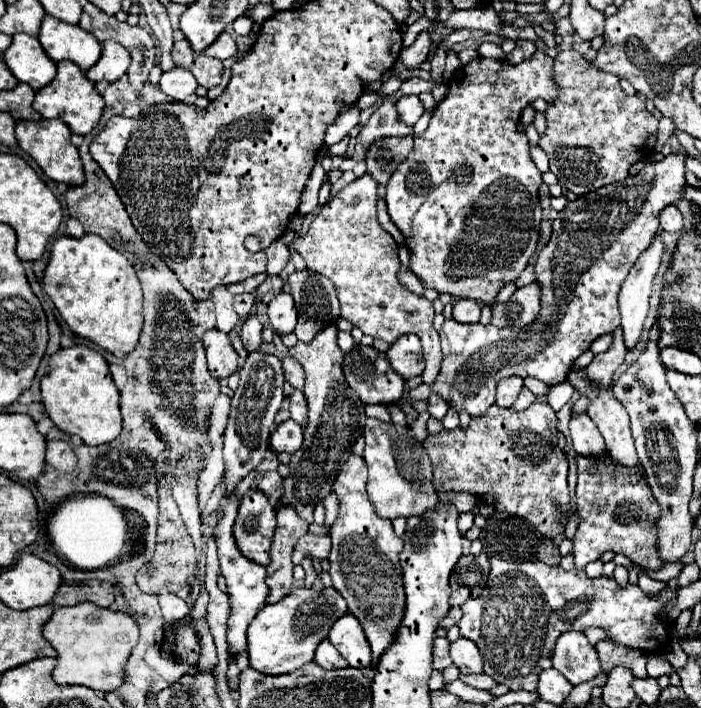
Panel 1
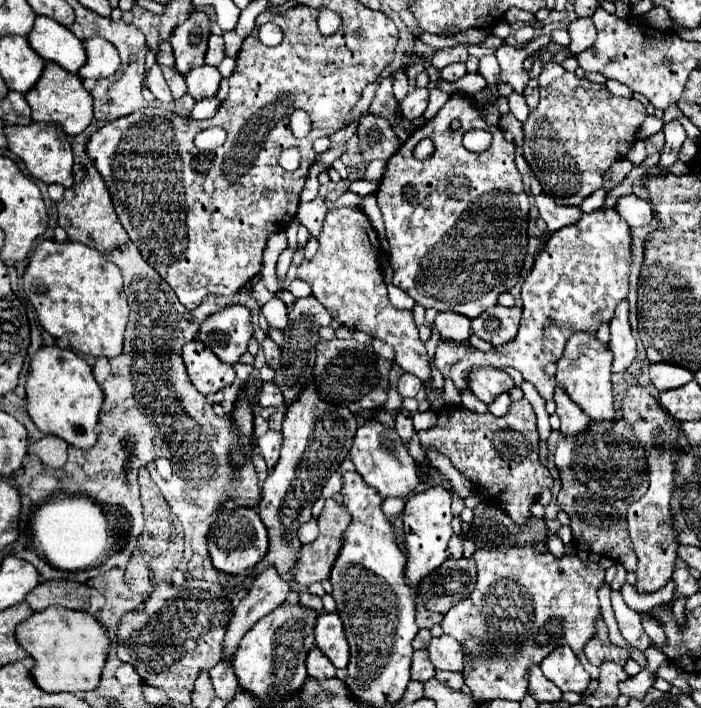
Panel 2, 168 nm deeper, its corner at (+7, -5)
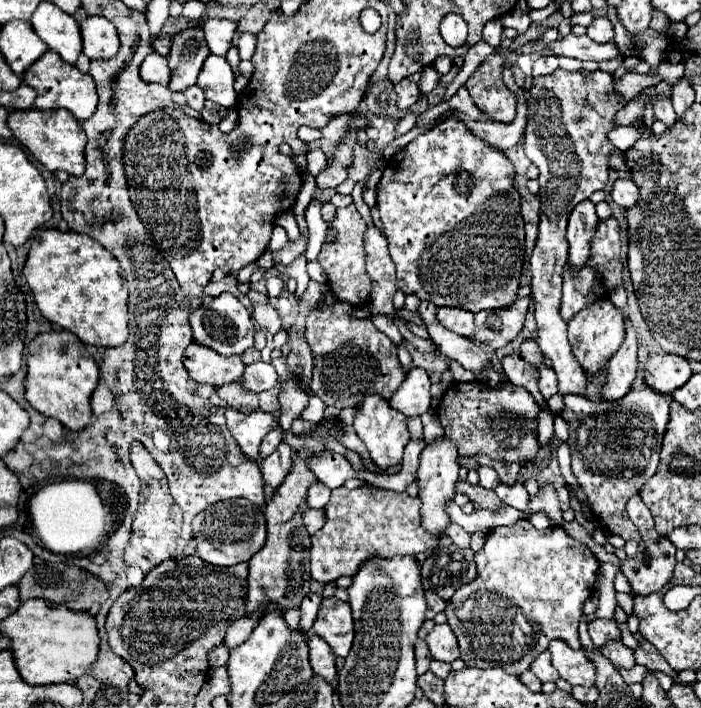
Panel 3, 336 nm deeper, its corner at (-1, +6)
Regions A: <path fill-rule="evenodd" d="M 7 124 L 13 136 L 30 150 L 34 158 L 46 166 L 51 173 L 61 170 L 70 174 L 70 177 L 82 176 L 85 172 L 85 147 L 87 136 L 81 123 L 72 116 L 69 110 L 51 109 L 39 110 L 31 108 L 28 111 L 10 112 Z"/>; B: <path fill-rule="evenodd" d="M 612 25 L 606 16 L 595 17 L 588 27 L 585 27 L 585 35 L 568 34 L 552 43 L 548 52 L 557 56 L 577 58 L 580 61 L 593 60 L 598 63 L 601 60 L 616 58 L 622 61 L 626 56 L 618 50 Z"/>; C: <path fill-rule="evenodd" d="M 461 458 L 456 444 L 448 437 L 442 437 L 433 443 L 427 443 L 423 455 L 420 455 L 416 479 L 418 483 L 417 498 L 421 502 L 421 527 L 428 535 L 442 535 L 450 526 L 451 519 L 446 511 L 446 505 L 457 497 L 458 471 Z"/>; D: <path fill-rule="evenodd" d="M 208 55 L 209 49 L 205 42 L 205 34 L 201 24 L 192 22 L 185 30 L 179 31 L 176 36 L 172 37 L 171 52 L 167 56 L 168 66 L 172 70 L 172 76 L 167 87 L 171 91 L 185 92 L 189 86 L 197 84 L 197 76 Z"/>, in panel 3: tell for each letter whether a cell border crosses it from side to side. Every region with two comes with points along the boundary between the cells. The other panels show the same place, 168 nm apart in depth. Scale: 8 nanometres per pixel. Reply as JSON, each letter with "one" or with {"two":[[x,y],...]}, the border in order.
{"A":"one","B":{"two":[[585,35],[598,42],[613,38]]},"C":"one","D":"one"}

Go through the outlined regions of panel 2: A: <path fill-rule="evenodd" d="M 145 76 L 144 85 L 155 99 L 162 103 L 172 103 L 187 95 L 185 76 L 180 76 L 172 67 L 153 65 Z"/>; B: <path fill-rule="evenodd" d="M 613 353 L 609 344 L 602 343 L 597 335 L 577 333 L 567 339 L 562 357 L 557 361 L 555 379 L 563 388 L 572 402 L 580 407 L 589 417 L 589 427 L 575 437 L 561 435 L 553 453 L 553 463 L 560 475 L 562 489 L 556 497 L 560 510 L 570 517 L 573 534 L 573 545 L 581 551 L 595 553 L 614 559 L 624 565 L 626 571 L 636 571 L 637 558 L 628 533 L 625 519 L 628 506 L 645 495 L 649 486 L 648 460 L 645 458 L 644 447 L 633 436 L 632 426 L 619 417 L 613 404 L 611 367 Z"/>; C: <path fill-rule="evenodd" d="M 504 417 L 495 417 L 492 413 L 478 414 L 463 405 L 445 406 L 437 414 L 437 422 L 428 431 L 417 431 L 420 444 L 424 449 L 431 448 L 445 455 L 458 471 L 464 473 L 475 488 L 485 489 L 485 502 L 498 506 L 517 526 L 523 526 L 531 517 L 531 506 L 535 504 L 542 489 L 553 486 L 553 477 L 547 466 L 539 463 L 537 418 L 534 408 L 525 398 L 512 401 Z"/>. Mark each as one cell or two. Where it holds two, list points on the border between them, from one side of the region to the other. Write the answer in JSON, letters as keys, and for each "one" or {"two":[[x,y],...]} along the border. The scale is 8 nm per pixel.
{"A":{"two":[[161,66],[161,71],[173,100]]},"B":{"two":[[618,415],[610,422],[589,422]]},"C":"one"}

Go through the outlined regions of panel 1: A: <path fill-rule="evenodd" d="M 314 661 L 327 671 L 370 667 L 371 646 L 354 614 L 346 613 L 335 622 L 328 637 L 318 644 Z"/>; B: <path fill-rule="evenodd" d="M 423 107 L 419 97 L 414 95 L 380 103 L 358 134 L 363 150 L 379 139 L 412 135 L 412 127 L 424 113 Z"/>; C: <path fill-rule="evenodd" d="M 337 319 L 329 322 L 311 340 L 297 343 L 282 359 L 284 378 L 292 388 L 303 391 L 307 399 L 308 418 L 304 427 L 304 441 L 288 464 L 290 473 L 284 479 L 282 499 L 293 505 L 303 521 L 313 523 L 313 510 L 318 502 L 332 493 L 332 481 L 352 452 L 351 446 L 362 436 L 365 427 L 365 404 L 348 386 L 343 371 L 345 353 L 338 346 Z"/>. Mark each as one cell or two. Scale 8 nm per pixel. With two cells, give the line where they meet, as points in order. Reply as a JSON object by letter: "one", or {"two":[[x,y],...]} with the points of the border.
{"A":{"two":[[328,637],[327,639],[349,666]]},"B":{"two":[[393,100],[398,117],[411,127]]},"C":{"two":[[289,355],[304,371],[303,390]]}}

